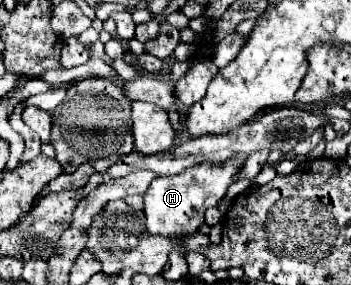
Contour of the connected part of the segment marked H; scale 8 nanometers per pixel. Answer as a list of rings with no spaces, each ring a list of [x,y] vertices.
[[[234,154],[222,166],[212,166],[208,162],[188,168],[176,176],[160,176],[154,178],[148,192],[144,194],[144,214],[146,228],[152,236],[164,236],[174,244],[174,250],[186,256],[186,238],[196,234],[204,224],[204,212],[210,206],[216,206],[218,200],[226,194],[232,184],[232,176],[240,170],[246,154]]]

